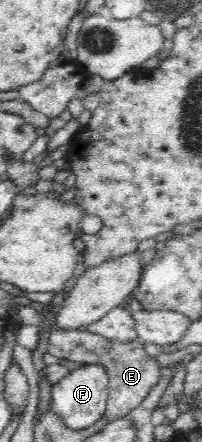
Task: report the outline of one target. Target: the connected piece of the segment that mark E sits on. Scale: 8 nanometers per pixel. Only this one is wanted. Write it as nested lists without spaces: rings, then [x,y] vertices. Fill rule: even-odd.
[[[53,325],[50,329],[47,353],[51,353],[59,359],[80,361],[81,363],[102,365],[110,377],[111,392],[108,395],[108,403],[103,413],[104,417],[112,421],[133,411],[147,397],[152,387],[159,381],[161,368],[151,356],[145,352],[144,341],[138,337],[130,342],[109,341],[98,333],[89,333],[83,329],[71,330],[59,329]]]

